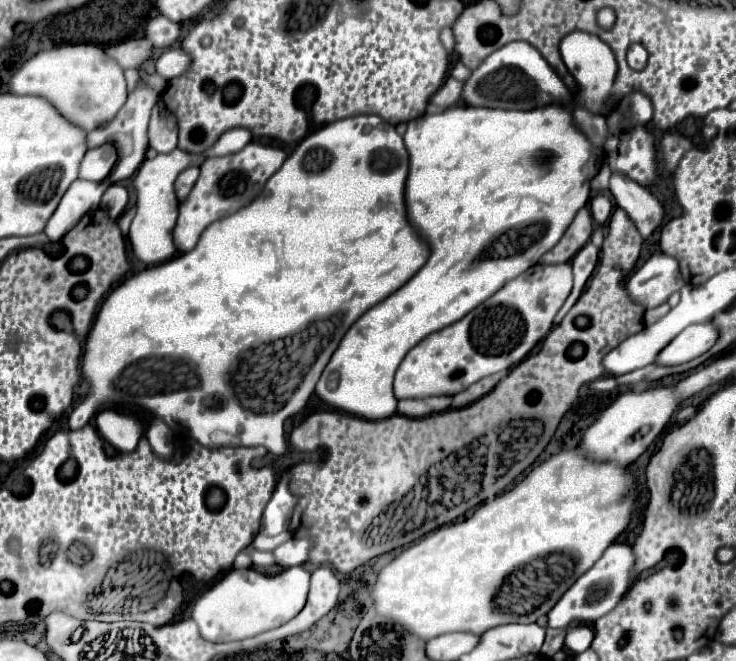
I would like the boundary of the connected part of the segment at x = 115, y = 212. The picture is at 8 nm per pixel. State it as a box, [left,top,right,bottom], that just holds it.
[101,184,129,221]

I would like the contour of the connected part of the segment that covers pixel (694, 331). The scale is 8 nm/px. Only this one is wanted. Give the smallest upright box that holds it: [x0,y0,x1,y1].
[657,322,719,366]

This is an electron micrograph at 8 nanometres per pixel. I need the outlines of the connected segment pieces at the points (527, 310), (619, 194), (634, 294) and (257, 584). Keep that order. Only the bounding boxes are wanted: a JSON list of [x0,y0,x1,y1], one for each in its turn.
[[395,264,573,398],[609,176,665,240],[627,252,683,308],[193,566,309,642]]

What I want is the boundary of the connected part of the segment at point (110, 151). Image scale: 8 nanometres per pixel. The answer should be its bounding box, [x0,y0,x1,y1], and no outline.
[79,144,117,182]

